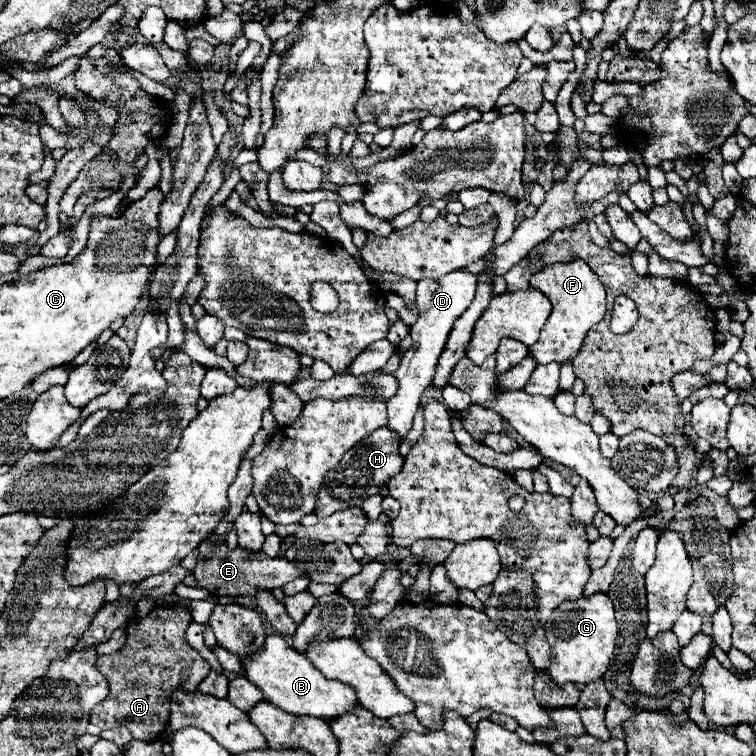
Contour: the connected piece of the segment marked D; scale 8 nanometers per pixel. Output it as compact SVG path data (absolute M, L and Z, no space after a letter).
M465 268L455 270L439 280L419 280L417 282L417 308L419 308L419 318L417 322L411 326L411 338L413 344L411 348L405 352L395 376L399 380L399 390L397 394L387 402L387 410L389 410L389 428L399 432L399 436L403 438L413 424L413 416L417 406L421 404L421 392L431 384L433 376L435 376L435 368L439 362L439 356L445 348L447 336L455 324L455 320L469 308L473 296L475 296L475 274L467 272Z

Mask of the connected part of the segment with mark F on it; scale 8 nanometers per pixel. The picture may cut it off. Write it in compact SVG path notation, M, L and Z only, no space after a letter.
M581 258L567 264L557 262L545 266L541 272L531 276L531 286L547 294L547 298L553 304L553 312L541 330L541 338L529 350L539 364L547 362L563 364L565 360L571 360L579 352L589 328L605 316L605 288L595 276L595 272L589 268L589 264Z

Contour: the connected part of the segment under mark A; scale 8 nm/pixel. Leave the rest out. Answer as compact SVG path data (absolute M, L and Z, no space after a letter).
M164 605L153 608L147 616L133 616L127 624L127 642L111 656L97 658L97 670L109 680L109 698L95 706L91 724L101 730L127 726L133 738L159 738L169 720L169 698L173 688L197 690L211 666L185 640L185 630L191 624L191 614L181 606Z

